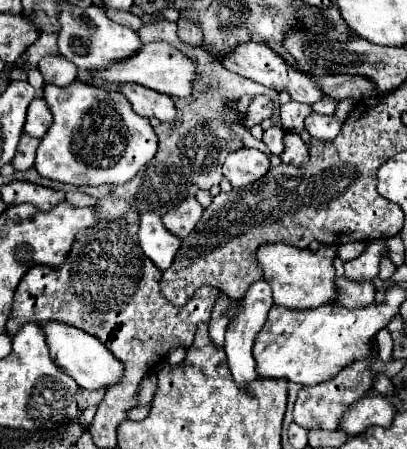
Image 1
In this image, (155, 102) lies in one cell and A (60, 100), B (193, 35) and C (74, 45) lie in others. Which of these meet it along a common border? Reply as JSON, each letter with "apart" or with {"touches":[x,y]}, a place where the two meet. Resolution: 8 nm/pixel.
{"A":{"touches":[130,103]},"B":"apart","C":"apart"}

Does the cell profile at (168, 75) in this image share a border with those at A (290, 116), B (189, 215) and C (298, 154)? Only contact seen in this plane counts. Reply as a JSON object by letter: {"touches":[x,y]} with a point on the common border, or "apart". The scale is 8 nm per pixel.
{"A":"apart","B":"apart","C":"apart"}

